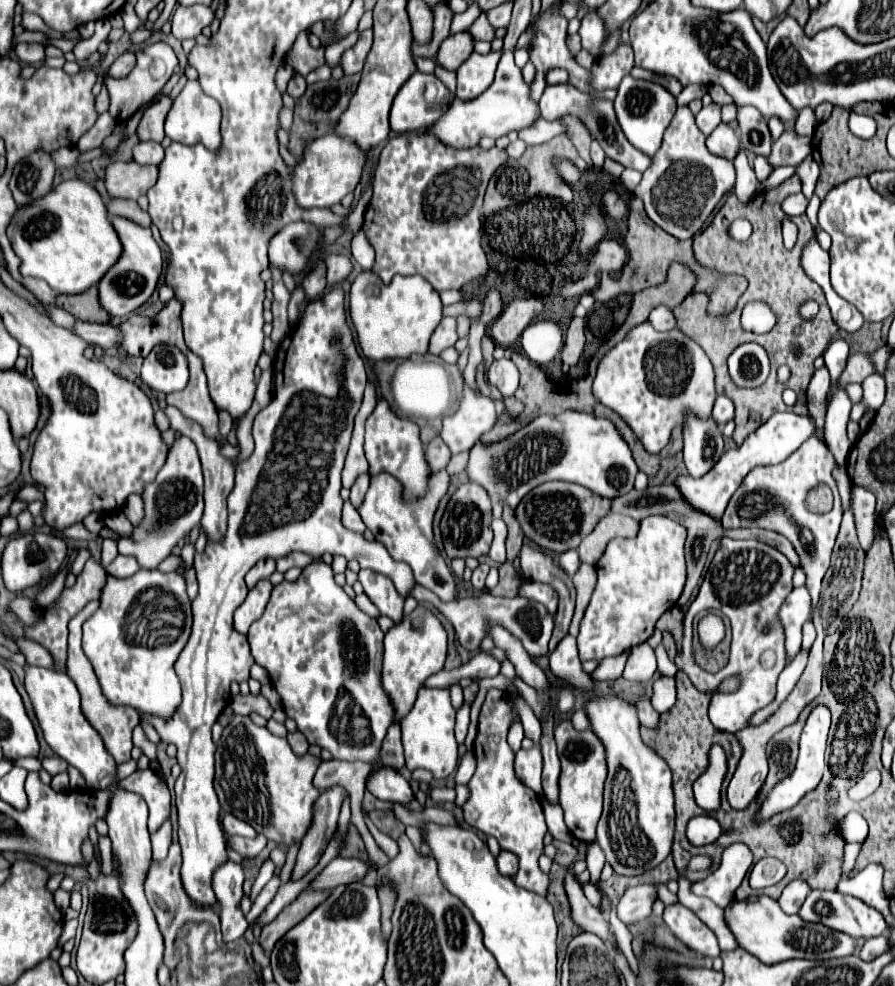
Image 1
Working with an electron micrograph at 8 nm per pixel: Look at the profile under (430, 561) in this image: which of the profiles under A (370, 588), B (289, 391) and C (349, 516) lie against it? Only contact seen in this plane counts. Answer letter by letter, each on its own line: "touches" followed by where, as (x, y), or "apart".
A: apart
B: touches (397, 560)
C: touches (361, 518)

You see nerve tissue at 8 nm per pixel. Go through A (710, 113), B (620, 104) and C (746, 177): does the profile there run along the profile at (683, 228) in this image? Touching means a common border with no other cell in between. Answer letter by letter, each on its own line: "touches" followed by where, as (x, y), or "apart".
A: touches (698, 127)
B: touches (664, 132)
C: touches (735, 173)

